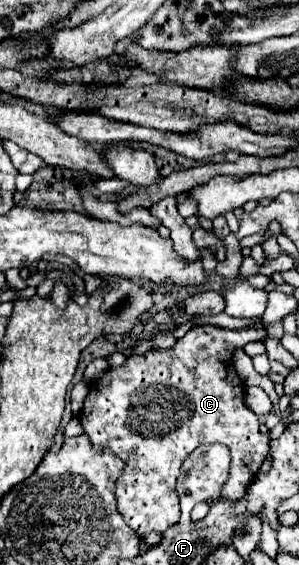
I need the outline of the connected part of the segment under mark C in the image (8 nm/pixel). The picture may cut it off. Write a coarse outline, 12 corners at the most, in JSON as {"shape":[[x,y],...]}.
{"shape":[[193,326],[91,382],[81,424],[125,468],[139,536],[179,522],[185,456],[231,450],[221,500],[269,452],[225,354],[263,328]]}

